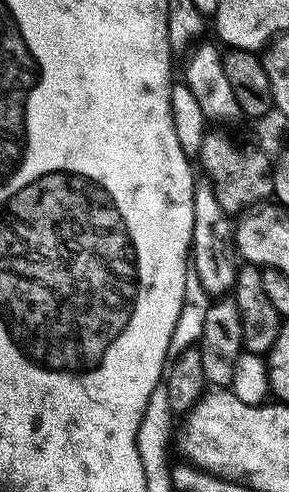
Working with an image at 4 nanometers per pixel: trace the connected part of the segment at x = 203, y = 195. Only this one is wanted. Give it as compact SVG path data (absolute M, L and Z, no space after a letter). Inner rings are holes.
M205 176L194 179L194 195L192 196L192 240L190 241L190 262L192 273L200 276L200 284L204 284L204 292L211 296L224 296L233 291L234 281L238 275L240 259L234 248L234 233L228 215L220 208L220 200L216 200L214 185Z

